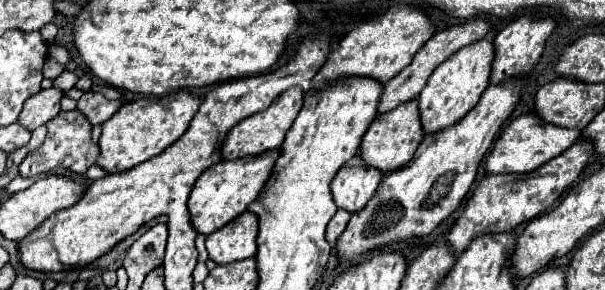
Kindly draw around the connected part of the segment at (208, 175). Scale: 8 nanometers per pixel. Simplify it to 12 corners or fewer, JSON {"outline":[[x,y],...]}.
{"outline":[[273,149],[203,171],[191,223],[209,235],[245,213],[269,181]]}

